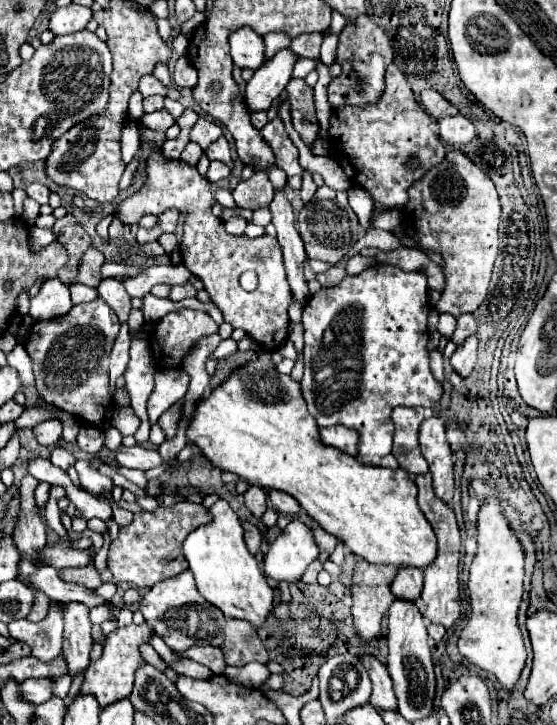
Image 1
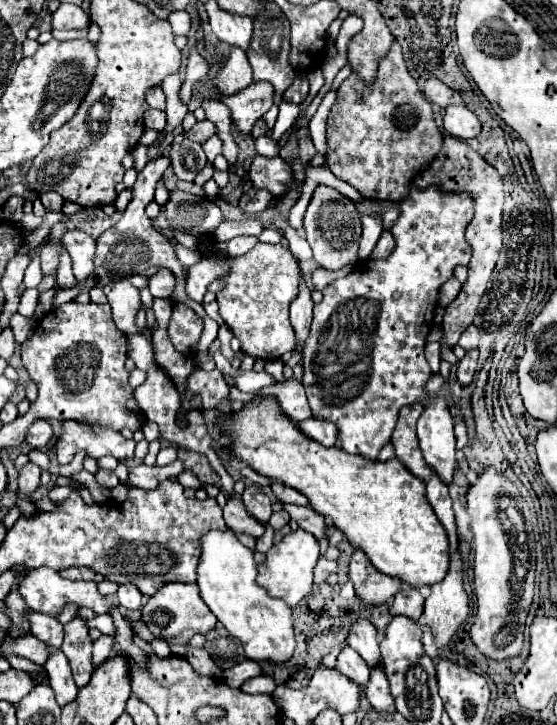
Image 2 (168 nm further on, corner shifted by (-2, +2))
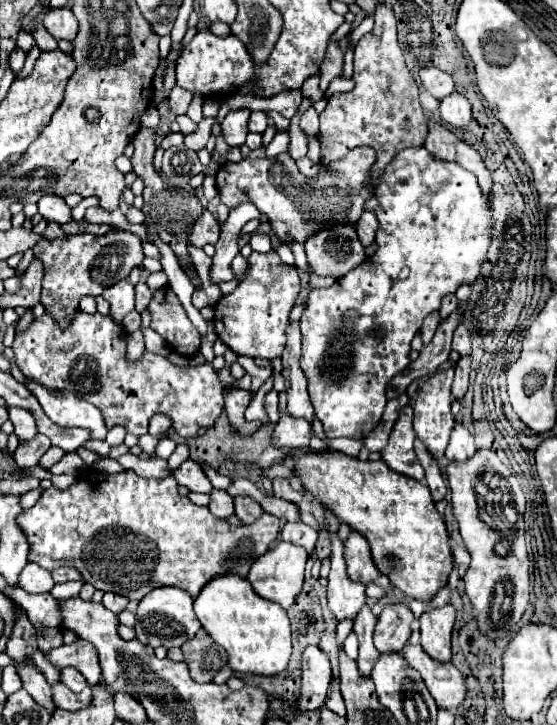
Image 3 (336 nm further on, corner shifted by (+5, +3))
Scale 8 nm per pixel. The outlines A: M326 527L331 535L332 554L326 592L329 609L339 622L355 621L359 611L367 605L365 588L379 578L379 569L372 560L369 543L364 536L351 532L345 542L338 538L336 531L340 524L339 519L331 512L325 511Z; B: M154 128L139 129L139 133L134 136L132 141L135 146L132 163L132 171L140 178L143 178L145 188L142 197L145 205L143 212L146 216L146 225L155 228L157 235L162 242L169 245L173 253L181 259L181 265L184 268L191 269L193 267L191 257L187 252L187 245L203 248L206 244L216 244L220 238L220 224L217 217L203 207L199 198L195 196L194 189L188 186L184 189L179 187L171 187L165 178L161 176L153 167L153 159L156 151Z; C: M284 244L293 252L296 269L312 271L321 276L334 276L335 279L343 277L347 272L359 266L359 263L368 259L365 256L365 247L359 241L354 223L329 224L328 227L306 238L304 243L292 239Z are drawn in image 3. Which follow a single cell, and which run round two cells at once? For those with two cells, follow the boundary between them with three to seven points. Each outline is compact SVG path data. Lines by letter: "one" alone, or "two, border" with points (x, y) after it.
A: two, border (344, 542), (343, 559), (346, 575), (353, 581), (362, 583), (365, 586)
B: two, border (204, 208), (190, 228), (188, 244)
C: two, border (304, 243), (303, 249), (309, 270)

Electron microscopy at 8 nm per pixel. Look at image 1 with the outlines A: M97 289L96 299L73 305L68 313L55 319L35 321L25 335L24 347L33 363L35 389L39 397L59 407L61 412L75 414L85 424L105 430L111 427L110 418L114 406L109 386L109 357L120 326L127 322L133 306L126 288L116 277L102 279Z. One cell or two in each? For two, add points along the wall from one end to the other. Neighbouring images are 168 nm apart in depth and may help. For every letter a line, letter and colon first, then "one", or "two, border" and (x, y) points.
A: two, border (98, 296), (112, 309), (121, 323)

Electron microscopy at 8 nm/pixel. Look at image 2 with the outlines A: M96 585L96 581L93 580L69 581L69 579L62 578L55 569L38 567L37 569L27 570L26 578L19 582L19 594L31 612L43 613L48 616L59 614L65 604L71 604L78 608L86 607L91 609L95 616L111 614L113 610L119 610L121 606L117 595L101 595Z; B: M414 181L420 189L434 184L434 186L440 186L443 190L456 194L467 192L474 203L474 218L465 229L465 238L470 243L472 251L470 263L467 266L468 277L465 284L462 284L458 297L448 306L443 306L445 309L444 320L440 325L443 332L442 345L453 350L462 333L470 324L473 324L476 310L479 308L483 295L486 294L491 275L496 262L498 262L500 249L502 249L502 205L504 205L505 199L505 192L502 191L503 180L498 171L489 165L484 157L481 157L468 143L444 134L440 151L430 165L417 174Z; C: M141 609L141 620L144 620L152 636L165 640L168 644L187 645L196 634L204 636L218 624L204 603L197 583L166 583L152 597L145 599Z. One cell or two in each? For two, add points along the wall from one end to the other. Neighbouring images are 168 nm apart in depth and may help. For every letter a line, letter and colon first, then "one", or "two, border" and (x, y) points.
A: one
B: one
C: one

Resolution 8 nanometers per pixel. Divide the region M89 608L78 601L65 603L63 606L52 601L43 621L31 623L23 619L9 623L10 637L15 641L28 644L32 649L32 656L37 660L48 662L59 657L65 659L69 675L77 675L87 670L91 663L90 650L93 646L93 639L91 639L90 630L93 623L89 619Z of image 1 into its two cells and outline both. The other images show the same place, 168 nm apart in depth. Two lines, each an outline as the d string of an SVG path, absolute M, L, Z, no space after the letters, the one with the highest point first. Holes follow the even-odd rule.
M52 601L43 621L31 623L25 619L17 620L9 623L8 629L12 639L28 644L32 656L48 662L61 656L63 625L63 606Z
M78 601L63 605L63 642L61 658L68 664L71 676L87 670L90 666L90 650L93 646L90 630L89 606Z

